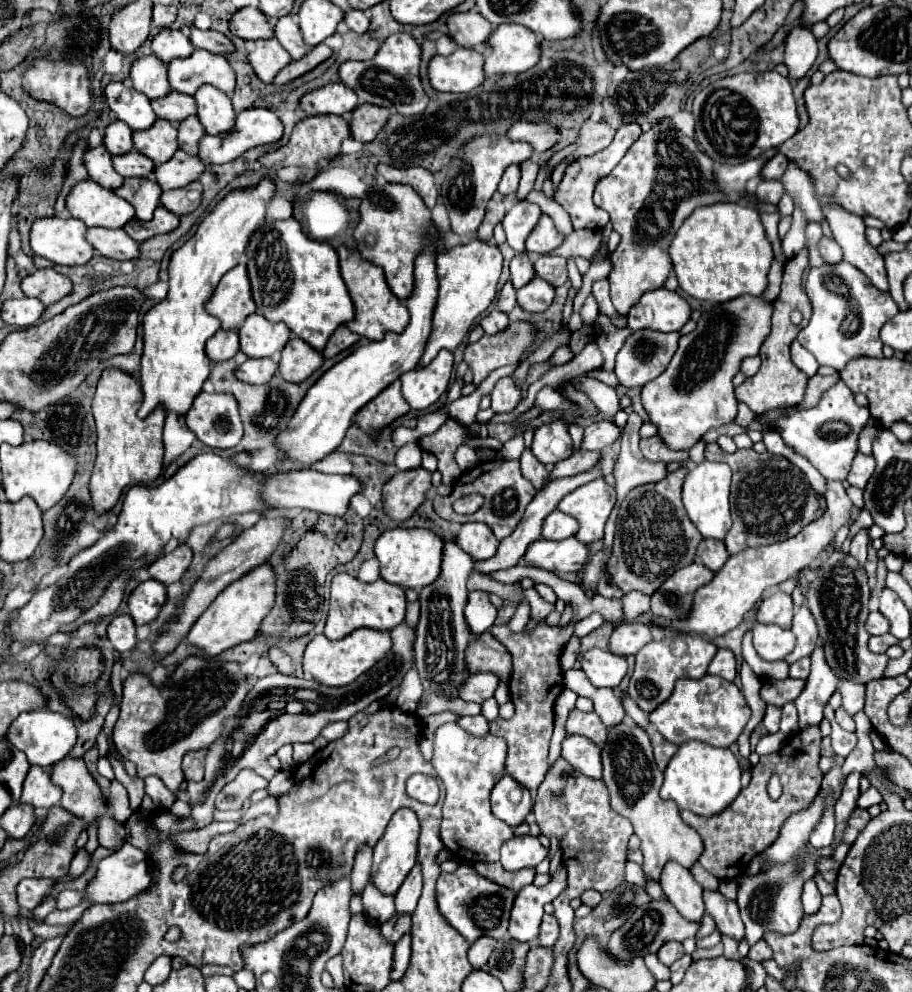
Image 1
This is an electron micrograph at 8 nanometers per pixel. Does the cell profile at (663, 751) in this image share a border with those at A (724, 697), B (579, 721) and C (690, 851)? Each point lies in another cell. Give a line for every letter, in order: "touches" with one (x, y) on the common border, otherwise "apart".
A: touches (665, 737)
B: apart
C: touches (653, 754)

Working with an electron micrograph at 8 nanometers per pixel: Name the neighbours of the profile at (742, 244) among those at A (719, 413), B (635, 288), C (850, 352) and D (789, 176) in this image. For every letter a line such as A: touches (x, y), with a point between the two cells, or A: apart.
A: touches (736, 297)
B: touches (681, 224)
C: apart
D: apart

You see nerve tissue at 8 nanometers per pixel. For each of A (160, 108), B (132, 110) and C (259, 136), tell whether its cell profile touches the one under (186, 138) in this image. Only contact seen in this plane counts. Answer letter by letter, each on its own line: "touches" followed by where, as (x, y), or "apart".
A: touches (186, 117)
B: apart
C: touches (197, 143)

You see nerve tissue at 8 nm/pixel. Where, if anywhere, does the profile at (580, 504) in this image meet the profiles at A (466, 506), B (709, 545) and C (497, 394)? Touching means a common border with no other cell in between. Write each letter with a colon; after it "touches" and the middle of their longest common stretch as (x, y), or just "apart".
A: apart
B: apart
C: apart

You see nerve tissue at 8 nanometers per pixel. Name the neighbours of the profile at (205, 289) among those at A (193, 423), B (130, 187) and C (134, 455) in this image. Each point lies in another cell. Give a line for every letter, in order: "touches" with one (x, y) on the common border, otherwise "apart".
A: touches (191, 404)
B: apart
C: touches (142, 401)

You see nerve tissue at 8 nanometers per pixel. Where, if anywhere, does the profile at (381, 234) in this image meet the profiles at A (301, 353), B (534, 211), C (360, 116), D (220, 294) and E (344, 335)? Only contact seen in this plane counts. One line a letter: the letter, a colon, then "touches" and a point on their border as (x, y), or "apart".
A: apart
B: apart
C: apart
D: apart
E: apart

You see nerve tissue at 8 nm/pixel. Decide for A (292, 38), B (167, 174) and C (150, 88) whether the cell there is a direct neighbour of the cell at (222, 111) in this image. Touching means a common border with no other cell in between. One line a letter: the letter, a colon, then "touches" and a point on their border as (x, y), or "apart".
A: apart
B: apart
C: apart

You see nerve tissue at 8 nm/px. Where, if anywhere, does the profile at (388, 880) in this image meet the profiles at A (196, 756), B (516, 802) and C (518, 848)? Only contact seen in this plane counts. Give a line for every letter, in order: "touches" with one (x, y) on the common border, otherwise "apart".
A: apart
B: apart
C: apart

